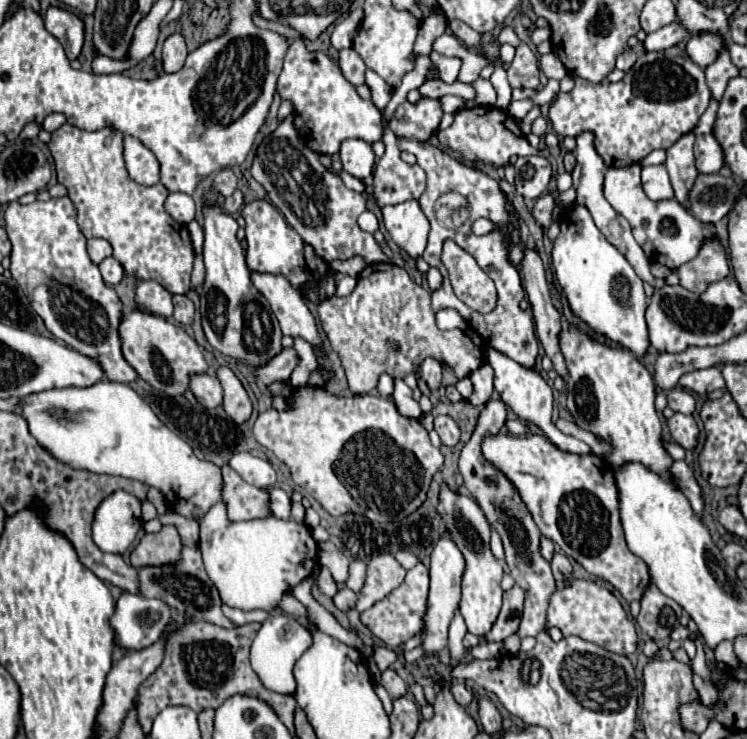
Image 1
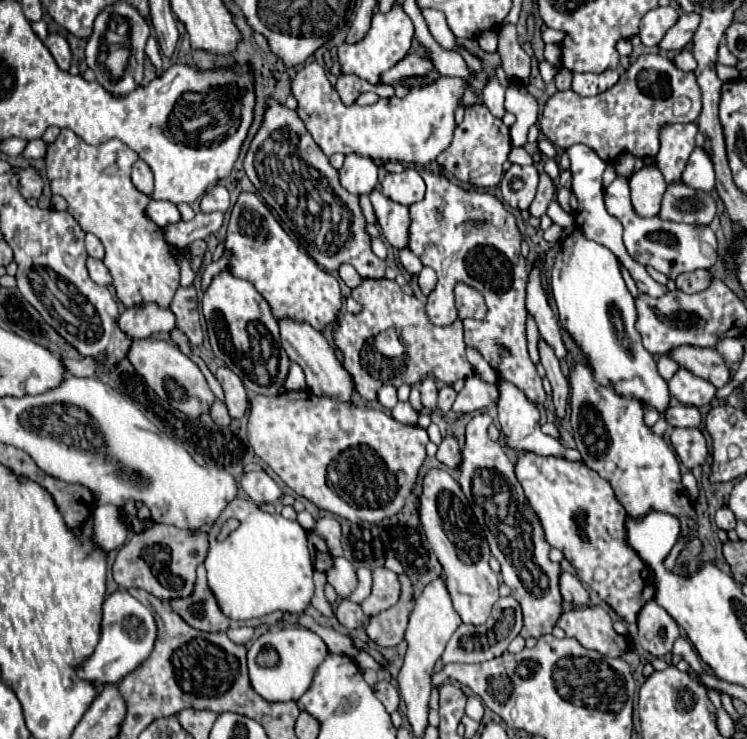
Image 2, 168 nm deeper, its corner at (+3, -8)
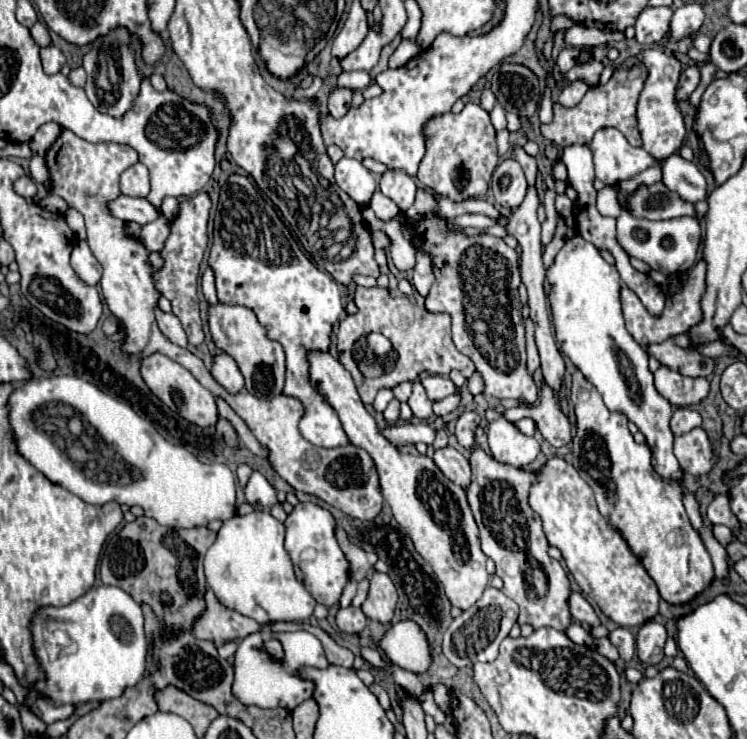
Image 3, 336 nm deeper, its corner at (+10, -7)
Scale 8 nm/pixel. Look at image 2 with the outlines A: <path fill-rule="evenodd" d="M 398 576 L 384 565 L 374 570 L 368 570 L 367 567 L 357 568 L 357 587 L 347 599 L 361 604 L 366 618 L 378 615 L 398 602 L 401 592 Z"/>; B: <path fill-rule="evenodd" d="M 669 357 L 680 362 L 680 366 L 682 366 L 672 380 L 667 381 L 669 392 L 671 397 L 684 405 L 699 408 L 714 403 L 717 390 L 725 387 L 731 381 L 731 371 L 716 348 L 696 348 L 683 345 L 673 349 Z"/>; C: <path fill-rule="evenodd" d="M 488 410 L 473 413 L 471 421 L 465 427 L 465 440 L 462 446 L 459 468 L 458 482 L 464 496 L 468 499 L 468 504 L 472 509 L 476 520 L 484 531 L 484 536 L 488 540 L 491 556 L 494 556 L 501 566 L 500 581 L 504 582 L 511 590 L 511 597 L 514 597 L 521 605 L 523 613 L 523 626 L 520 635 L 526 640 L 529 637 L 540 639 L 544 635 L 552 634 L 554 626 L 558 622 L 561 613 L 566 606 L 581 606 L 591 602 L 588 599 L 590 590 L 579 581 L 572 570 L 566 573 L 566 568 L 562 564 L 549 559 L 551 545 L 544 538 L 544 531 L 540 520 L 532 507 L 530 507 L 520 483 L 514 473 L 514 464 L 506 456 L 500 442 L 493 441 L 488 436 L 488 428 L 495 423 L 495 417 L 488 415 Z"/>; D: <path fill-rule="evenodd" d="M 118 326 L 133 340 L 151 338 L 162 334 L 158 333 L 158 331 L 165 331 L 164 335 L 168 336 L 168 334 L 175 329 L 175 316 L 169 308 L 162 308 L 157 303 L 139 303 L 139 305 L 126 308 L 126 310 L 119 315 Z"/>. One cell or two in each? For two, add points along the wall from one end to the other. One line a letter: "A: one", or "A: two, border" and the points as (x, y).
A: two, border (371, 570), (370, 592), (361, 601), (361, 604)
B: two, border (682, 367), (705, 378), (717, 389)
C: two, border (562, 567), (558, 576), (558, 590), (564, 605)
D: one

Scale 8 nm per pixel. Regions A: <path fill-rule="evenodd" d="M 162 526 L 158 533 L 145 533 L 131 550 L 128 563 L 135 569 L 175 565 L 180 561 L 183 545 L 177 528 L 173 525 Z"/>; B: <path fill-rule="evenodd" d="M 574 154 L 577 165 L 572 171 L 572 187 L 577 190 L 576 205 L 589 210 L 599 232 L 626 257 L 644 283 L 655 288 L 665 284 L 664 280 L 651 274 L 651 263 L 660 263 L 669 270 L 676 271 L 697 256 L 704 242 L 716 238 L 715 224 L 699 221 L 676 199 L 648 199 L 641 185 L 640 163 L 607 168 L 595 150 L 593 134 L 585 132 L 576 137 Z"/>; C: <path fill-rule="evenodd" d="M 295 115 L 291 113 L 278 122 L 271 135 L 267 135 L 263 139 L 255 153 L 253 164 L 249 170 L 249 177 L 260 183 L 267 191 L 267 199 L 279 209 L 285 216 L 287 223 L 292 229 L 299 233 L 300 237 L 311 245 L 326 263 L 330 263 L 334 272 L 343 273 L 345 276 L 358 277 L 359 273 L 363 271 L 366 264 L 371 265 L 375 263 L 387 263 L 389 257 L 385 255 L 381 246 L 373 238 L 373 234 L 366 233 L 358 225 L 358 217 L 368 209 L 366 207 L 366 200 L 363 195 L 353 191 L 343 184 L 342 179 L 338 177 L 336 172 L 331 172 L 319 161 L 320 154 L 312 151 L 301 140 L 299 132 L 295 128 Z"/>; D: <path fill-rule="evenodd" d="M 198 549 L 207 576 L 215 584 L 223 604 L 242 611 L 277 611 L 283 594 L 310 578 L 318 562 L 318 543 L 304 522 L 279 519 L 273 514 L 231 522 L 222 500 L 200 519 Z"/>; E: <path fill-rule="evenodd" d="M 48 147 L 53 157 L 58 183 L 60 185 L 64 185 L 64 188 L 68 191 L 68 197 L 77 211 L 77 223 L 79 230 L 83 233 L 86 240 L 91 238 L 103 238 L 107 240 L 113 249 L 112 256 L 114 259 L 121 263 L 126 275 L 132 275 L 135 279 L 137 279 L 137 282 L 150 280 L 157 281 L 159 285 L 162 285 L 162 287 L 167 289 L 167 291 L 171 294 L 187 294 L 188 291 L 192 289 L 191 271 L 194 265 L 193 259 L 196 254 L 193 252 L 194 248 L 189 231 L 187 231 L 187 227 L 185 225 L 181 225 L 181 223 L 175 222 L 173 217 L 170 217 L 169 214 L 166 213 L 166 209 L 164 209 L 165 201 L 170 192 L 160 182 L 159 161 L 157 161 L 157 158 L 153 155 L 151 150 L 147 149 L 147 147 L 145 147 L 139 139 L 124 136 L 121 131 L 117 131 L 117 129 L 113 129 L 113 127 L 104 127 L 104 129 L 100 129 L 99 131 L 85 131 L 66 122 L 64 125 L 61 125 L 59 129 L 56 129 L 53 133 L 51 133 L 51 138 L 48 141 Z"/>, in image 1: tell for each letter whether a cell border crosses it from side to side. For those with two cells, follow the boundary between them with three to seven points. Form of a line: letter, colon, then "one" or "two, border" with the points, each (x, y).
A: one
B: two, border (608, 168), (604, 172), (603, 178), (604, 198), (628, 222), (634, 240), (651, 262)
C: two, border (330, 263), (336, 258), (343, 259), (351, 256), (359, 256), (366, 263)
D: one
E: two, border (124, 136), (123, 158), (127, 173), (135, 181), (143, 185), (159, 182)

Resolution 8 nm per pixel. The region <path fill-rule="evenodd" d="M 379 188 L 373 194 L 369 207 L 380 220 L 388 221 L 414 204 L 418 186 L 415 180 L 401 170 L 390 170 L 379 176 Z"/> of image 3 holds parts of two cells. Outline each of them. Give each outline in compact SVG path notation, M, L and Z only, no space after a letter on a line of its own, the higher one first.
M390 170L379 176L379 189L390 200L397 204L400 211L410 208L414 204L418 186L415 180L401 170Z
M379 188L373 194L369 207L372 208L375 216L383 221L395 219L395 216L400 213L397 204L385 196L385 194L382 194Z

